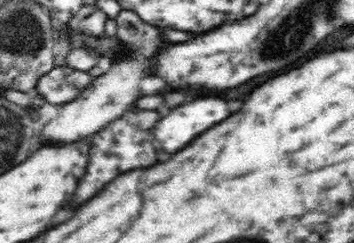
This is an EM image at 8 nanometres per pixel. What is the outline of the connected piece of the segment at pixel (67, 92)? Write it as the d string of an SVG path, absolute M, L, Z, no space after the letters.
M55 66L39 77L34 89L47 103L66 104L74 100L93 78L88 72L69 66Z

